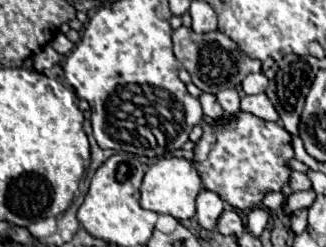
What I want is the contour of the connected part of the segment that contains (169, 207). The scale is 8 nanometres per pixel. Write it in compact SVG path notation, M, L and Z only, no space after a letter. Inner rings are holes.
M161 158L153 166L149 166L143 184L141 184L141 208L157 212L157 214L169 214L177 220L189 220L195 214L195 200L199 192L203 190L201 176L193 168L191 162L183 158Z

